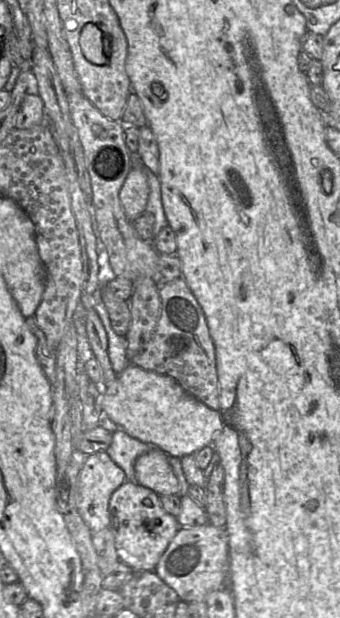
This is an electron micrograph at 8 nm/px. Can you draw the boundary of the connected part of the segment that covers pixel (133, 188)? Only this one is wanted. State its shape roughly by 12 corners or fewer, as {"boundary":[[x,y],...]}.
{"boundary":[[132,166],[119,191],[129,221],[145,211],[145,170]]}

